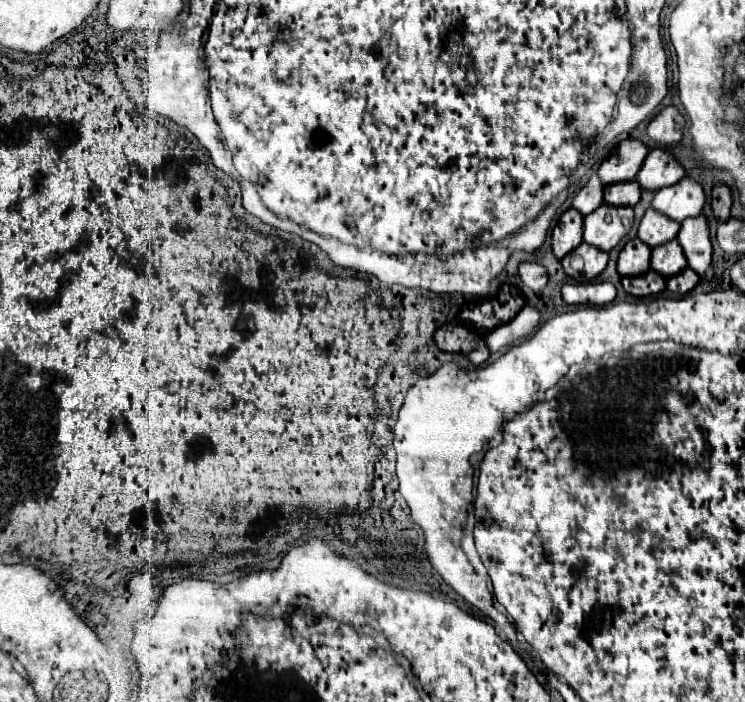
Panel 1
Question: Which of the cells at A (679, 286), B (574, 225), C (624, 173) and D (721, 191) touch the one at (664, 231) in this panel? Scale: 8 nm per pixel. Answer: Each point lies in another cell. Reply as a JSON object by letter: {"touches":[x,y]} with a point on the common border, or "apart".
{"A":"apart","B":"apart","C":"apart","D":"apart"}

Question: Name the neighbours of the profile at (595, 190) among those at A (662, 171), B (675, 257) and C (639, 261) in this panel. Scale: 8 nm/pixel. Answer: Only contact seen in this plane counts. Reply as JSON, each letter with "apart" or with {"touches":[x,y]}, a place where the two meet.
{"A":"apart","B":"apart","C":"apart"}

